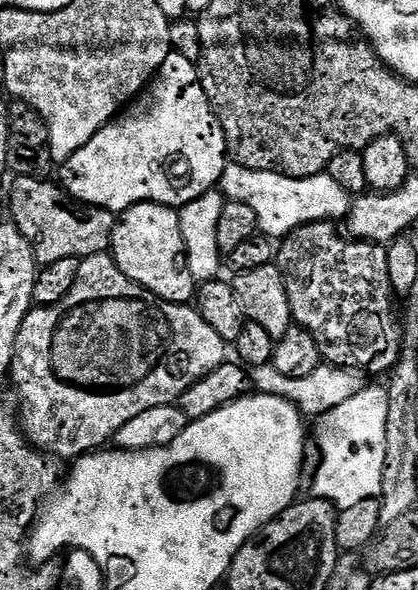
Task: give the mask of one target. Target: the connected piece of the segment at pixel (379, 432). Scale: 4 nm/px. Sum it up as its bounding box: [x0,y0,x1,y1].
[306,385,388,510]

